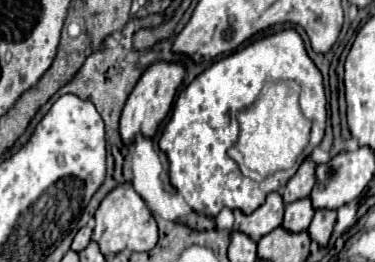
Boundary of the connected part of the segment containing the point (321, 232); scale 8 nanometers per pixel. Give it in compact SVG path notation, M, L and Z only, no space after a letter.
M317 210L313 216L313 222L309 226L311 240L317 240L319 246L325 246L333 232L335 218L337 218L337 210Z

